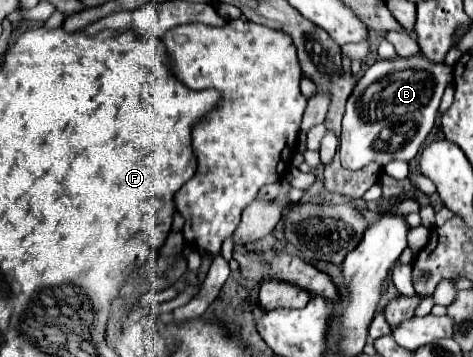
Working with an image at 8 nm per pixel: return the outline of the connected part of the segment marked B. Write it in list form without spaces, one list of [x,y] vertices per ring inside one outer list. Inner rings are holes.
[[[422,53],[376,61],[368,67],[346,101],[338,145],[342,167],[358,171],[370,163],[384,167],[390,161],[412,161],[434,127],[438,105],[448,83],[452,83],[452,67],[430,63]]]

